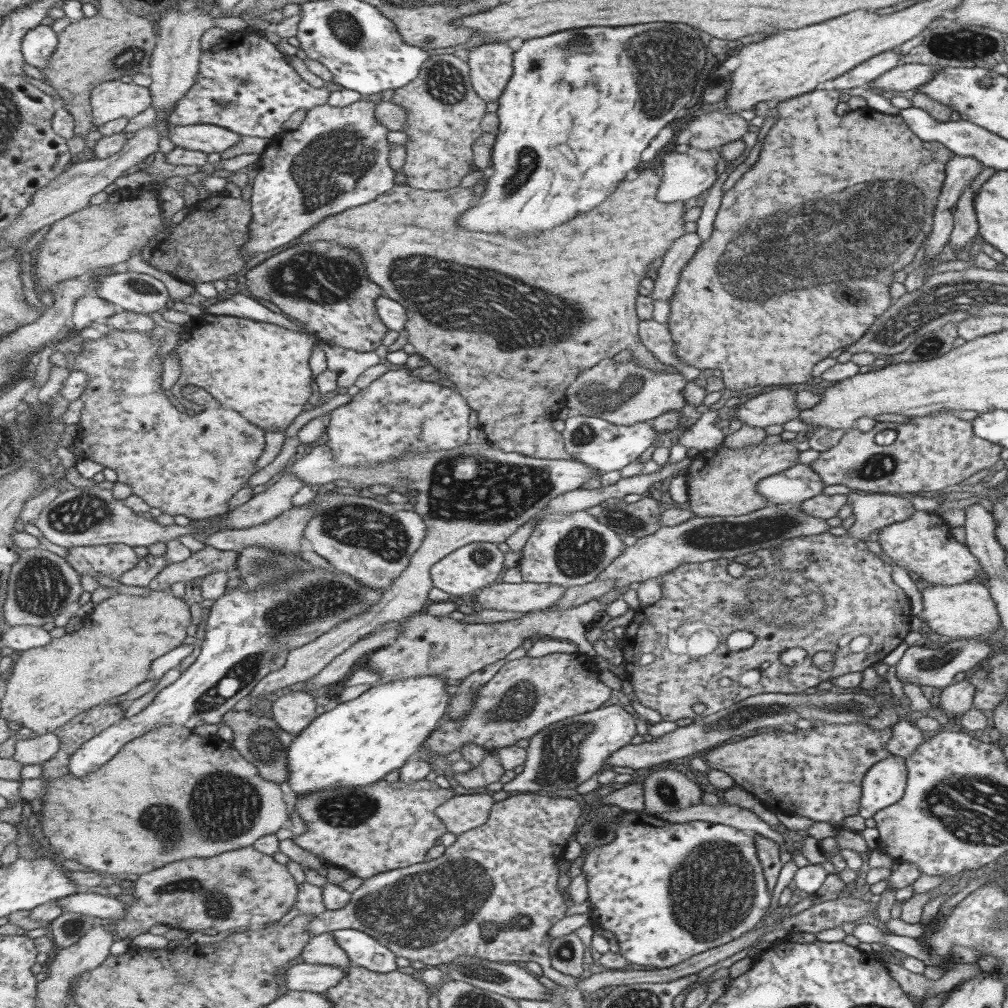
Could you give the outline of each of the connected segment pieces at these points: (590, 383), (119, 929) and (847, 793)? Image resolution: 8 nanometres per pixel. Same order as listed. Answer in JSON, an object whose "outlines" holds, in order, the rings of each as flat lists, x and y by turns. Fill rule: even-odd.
{"outlines":[[[613,358,599,361,591,368,579,372,575,380,565,390,567,409,571,413,583,414,585,407,597,414,596,418,606,420,613,425,631,426,635,423,646,422,667,413,679,412,686,404,684,387,686,381,679,374,655,373,649,369,637,366,631,360,624,364,616,364]],[[254,847,241,848,212,858,186,859,141,875,123,920,109,922,117,939,129,940,149,932,156,924,185,931,213,928,218,932,249,926,269,926,287,915,299,896,299,885,287,866]],[[862,718,849,724,827,724,820,720,811,720,813,729,797,729,789,733,775,728,769,730,769,733,759,733,733,743,723,743,706,749,702,759,708,769,728,774,734,784,754,794,773,814,781,811,789,815,805,816,814,822,830,822,841,829,843,818,858,814,860,782,867,769,878,760,891,755,883,749,883,744,891,738,890,728,871,729,867,726,869,719]]]}

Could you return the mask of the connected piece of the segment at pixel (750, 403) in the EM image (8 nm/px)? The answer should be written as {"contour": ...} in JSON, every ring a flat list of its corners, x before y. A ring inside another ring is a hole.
{"contour":[[779,388,747,400,733,412,735,424,765,429,771,425,782,425,799,416,801,409,795,407,795,393]]}

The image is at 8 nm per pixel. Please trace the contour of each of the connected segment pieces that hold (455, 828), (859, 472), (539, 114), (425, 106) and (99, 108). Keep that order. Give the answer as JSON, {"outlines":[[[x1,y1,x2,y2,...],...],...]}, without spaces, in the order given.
{"outlines":[[[489,794,455,795,438,808,437,813,454,835,482,827,491,816,495,801]],[[939,411,935,415,915,417,907,424,895,424,896,438,889,446,878,446,873,442,875,434,886,428,883,424,877,423,872,430,867,430,867,432,861,432,855,428,850,429,844,432,836,446,819,453,819,456,808,465,819,475,824,487,831,486,831,484,843,484,851,490,865,490,865,492,892,495,919,494,920,492,941,490,945,486,953,487,962,480,969,478,971,474,993,466,999,459,1001,450,999,445,975,437,971,429,971,421,962,421,957,419,956,415,957,412,953,411]],[[635,24,627,28,605,28,605,26,571,28,551,36,523,41,522,46,514,52,514,74,511,75,500,98,496,100,495,112,499,127,495,133,493,165,491,165,494,173,488,178,484,193,481,193,481,197,475,202,479,204,463,218,463,226,471,230,483,230,483,232,503,232,511,238,519,238,525,236,525,232,535,232,537,228,539,230,555,228,557,224,569,220,571,216,579,212,587,212,593,206,597,206,625,178,625,172,633,170,639,164,641,150,647,148,647,144,657,136,659,130,674,119,675,112,681,108,686,111,687,106,692,103,694,86,706,61,705,50,706,45,699,38,699,32,693,28,683,28,681,24]],[[451,54,433,55,419,76,406,87,395,90,387,98,405,109,407,120,404,132,408,135,405,145,406,161,401,171,406,175,406,184,413,188,426,191,443,191,459,187,461,180,475,172,476,166,474,146,476,140,482,138,483,119,487,114,487,101,478,95,470,77,470,64]],[[121,79,103,82,91,94,96,128,119,118,135,118,151,105,150,87,122,82]]]}

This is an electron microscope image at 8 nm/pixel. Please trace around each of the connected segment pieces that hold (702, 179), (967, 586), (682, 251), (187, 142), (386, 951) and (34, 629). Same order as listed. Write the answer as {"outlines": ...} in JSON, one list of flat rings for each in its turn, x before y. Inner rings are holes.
{"outlines":[[[689,147,686,152,665,153,658,171,660,183,655,196,659,202,684,202,697,197,716,180,716,162,707,150]],[[968,580,961,584,944,584,943,586,920,584,919,588,923,610,915,616,925,620,929,631,941,635,942,641,958,641,961,638,989,640,999,628,1000,618,996,611,996,604,990,597,988,588,981,583]],[[683,233,675,239,659,259,657,274,649,297,665,300,673,294,682,268,700,245,697,233]],[[170,124,170,136,167,136,175,146,208,154,222,154,243,137,244,135,213,124]],[[341,929,333,933,338,946,350,956,353,965,381,973,397,970,398,955,369,933,356,929]],[[17,625,11,626,7,632,4,632,1,643,1,646,12,649,15,654,18,654,47,646,52,643,52,637,45,628,35,625]]]}

